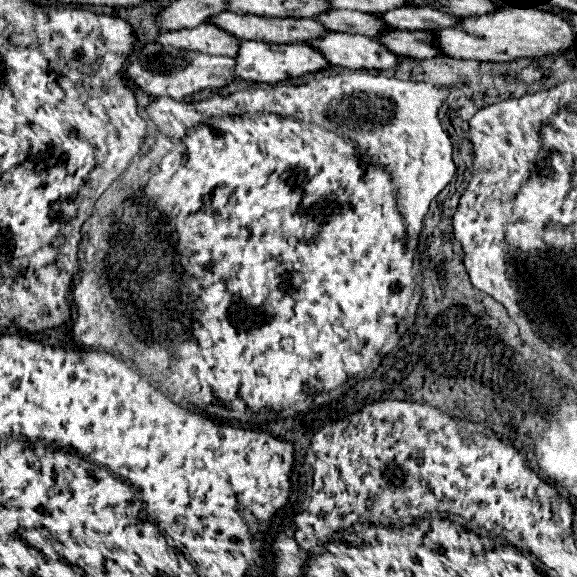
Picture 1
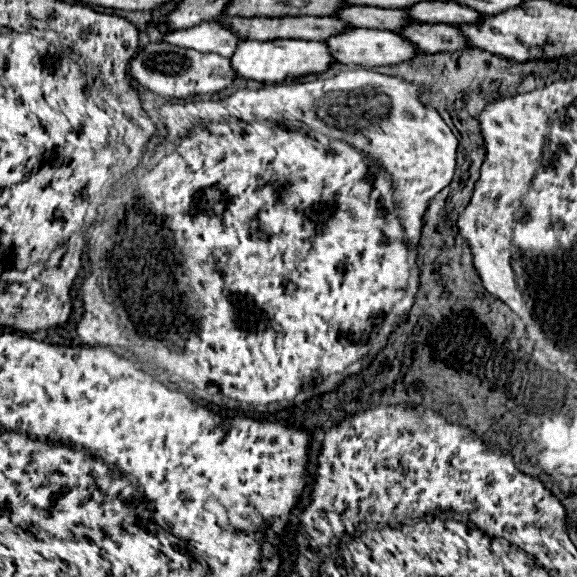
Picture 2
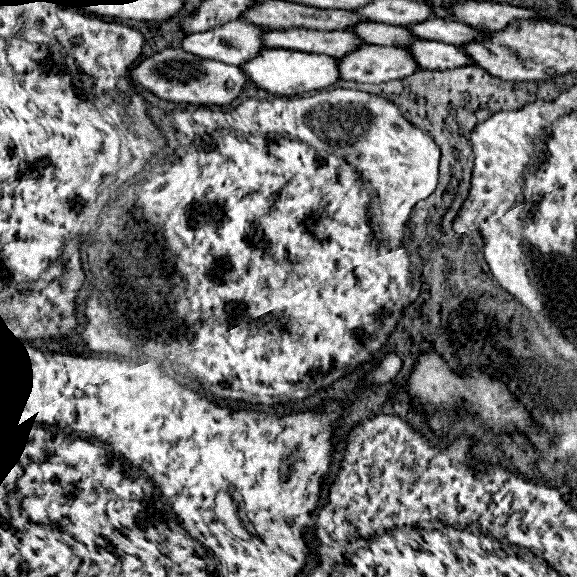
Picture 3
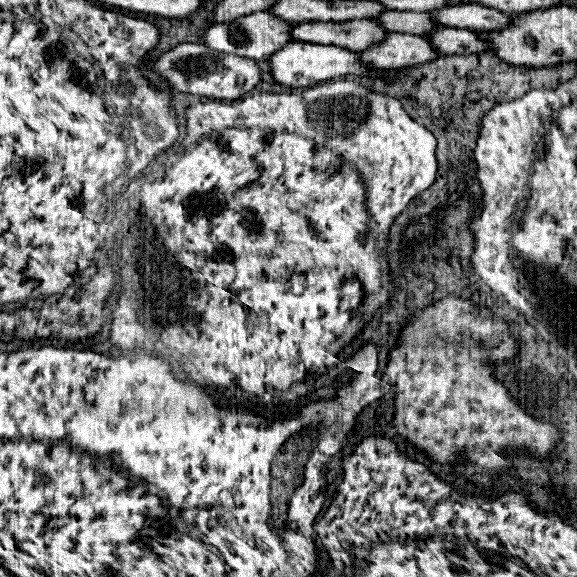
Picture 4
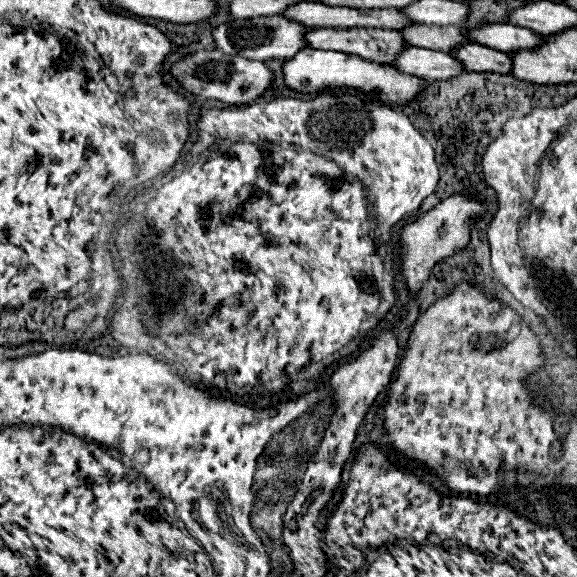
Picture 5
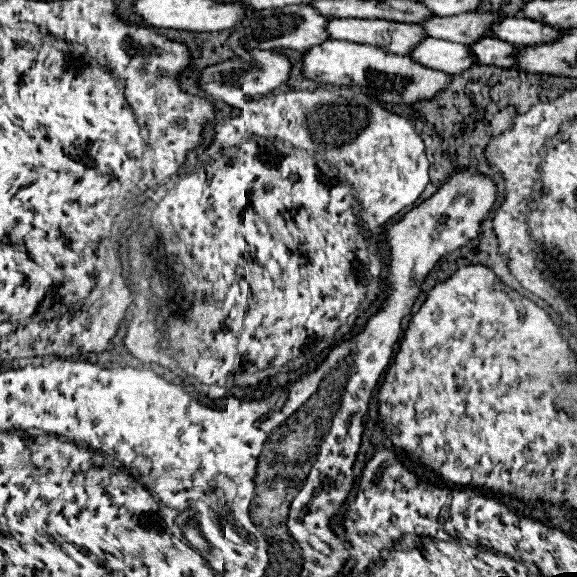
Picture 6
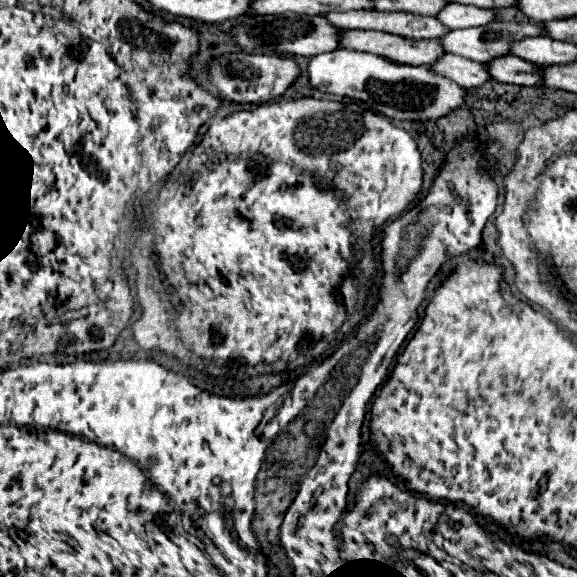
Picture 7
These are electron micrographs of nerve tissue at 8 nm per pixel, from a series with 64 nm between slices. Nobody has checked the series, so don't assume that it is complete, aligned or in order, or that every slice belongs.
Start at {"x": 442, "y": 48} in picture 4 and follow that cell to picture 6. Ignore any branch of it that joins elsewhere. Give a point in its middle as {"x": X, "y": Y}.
{"x": 494, "y": 51}

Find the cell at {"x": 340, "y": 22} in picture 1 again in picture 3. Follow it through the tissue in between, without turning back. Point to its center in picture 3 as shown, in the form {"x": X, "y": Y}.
{"x": 371, "y": 32}

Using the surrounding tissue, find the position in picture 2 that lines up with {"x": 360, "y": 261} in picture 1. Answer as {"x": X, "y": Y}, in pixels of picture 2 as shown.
{"x": 360, "y": 260}

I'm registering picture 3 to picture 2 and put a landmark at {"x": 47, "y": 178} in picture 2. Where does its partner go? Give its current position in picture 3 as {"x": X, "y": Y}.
{"x": 37, "y": 182}

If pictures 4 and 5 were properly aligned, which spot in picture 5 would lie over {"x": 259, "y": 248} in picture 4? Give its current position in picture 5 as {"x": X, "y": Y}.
{"x": 274, "y": 258}

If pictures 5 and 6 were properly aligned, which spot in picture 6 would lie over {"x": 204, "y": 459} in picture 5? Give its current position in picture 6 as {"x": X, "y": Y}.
{"x": 203, "y": 468}

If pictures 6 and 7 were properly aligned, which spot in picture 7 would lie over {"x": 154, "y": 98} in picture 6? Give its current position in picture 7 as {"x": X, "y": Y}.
{"x": 148, "y": 87}

